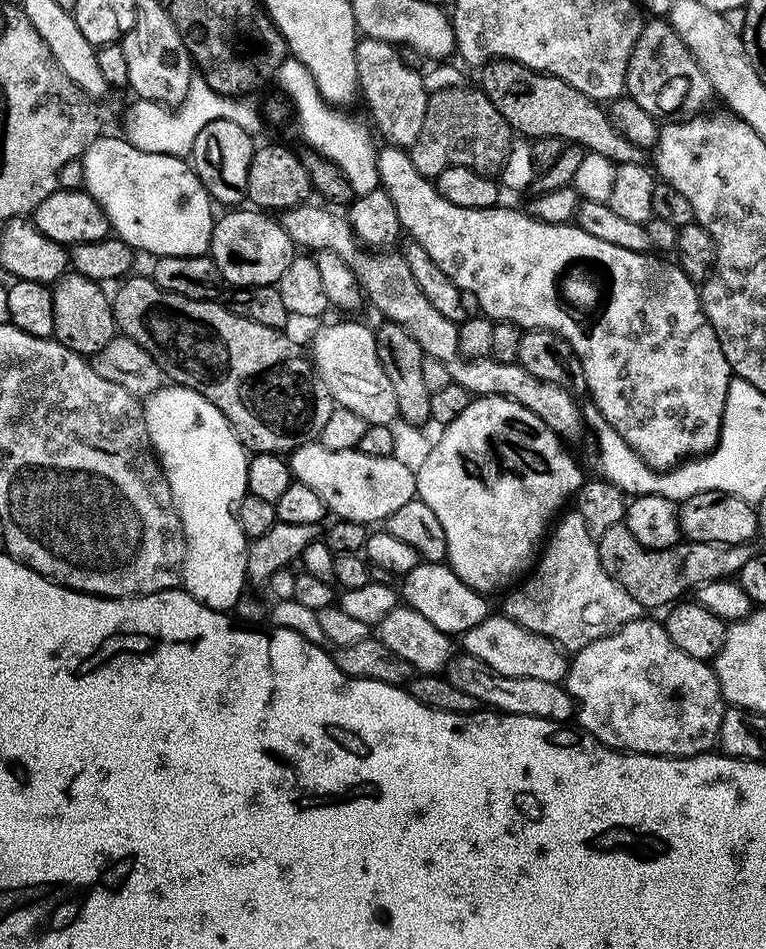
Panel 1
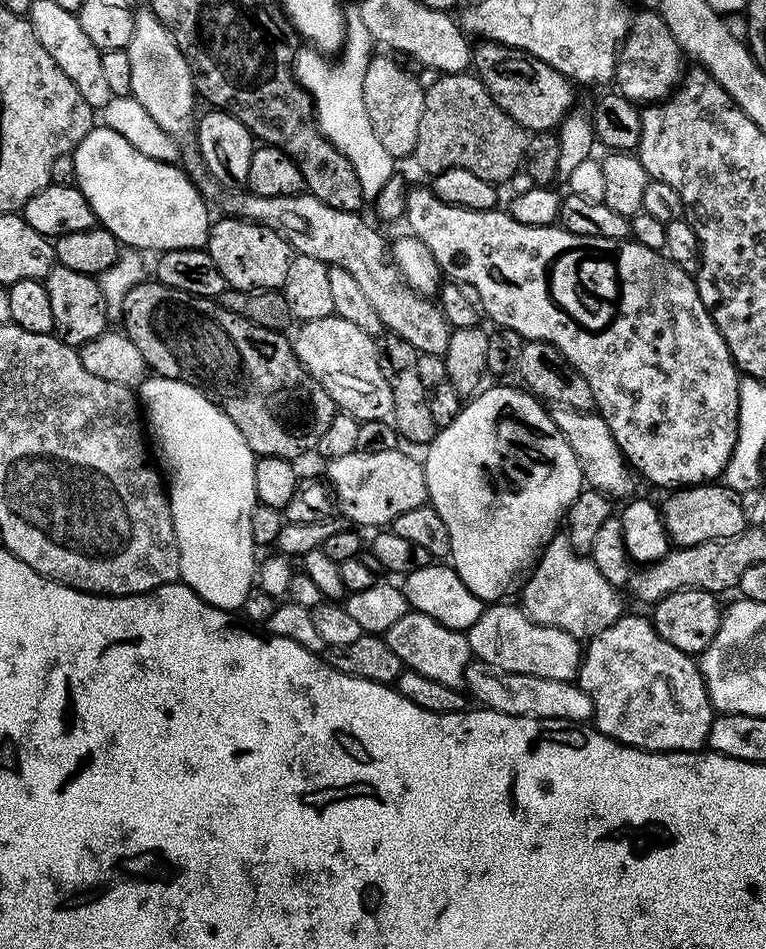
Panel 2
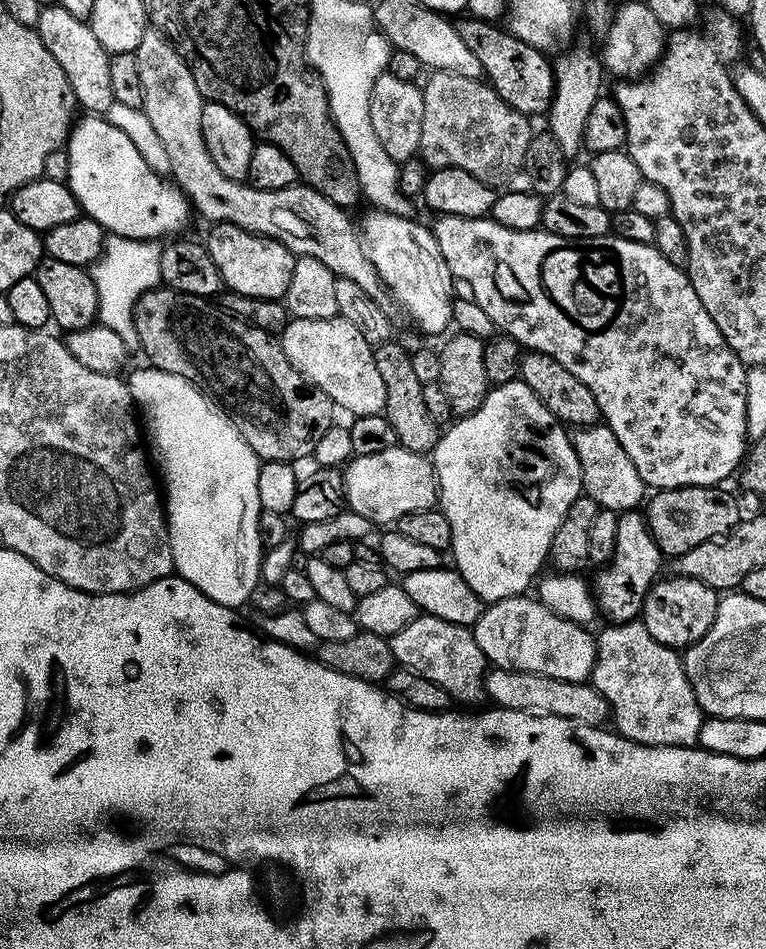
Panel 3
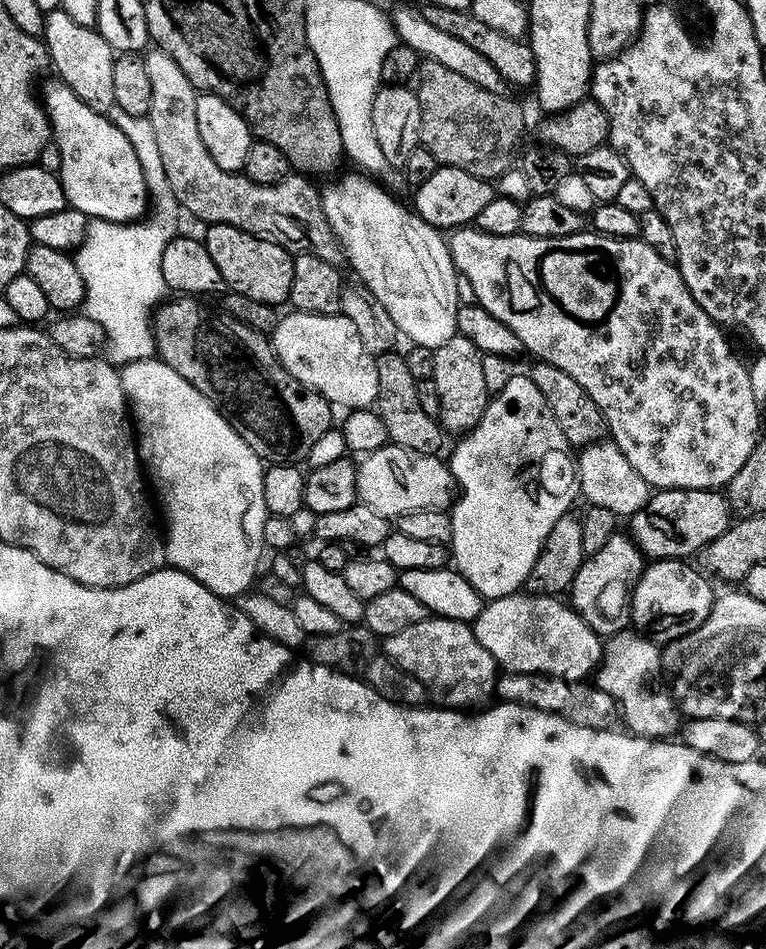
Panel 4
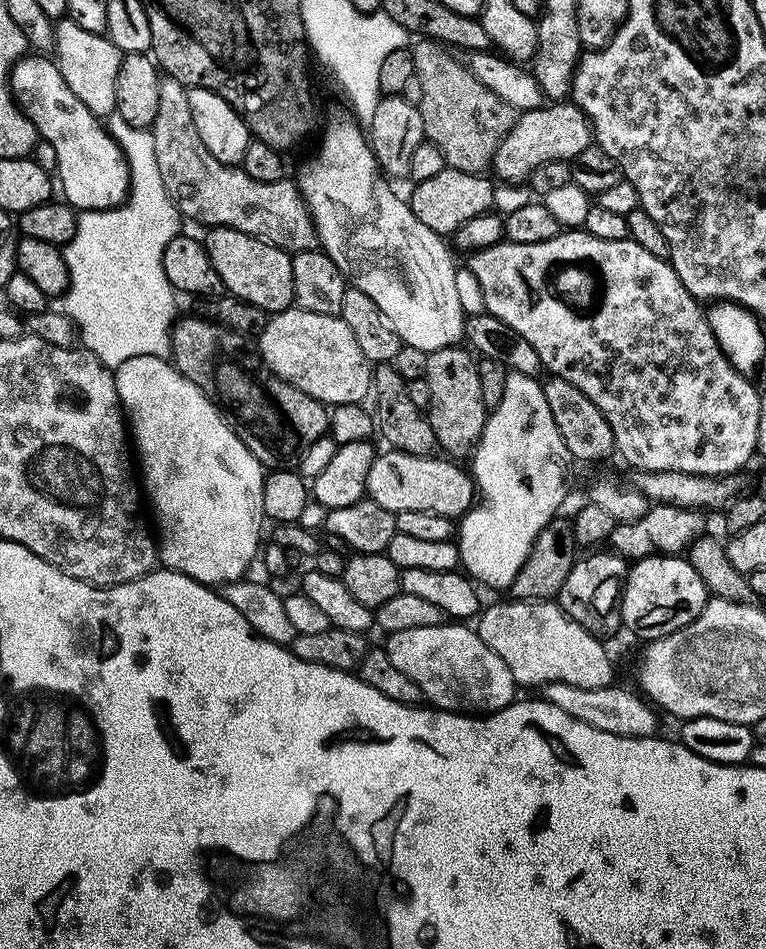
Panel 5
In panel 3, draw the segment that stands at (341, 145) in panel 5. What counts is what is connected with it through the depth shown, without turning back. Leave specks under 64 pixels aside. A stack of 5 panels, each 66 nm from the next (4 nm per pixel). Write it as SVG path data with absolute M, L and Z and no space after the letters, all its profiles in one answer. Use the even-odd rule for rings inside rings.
M372 210L364 220L362 243L368 261L374 266L381 284L400 304L404 312L424 332L447 333L453 323L452 271L442 258L442 250L433 236L431 227L423 228L404 216L395 216L392 212Z

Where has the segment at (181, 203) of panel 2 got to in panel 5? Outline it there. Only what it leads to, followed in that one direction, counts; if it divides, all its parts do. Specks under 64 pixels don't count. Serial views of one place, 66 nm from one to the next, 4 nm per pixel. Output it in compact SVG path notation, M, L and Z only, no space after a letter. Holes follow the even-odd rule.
M29 54L22 60L17 60L12 68L10 77L12 95L16 103L34 122L36 131L41 141L48 140L52 152L56 155L56 172L58 184L64 187L63 199L76 210L91 210L103 212L106 208L118 208L128 199L128 190L132 183L128 173L128 163L124 157L124 151L118 146L118 142L112 138L107 127L94 115L66 86L60 69L56 67L51 59L40 54Z

